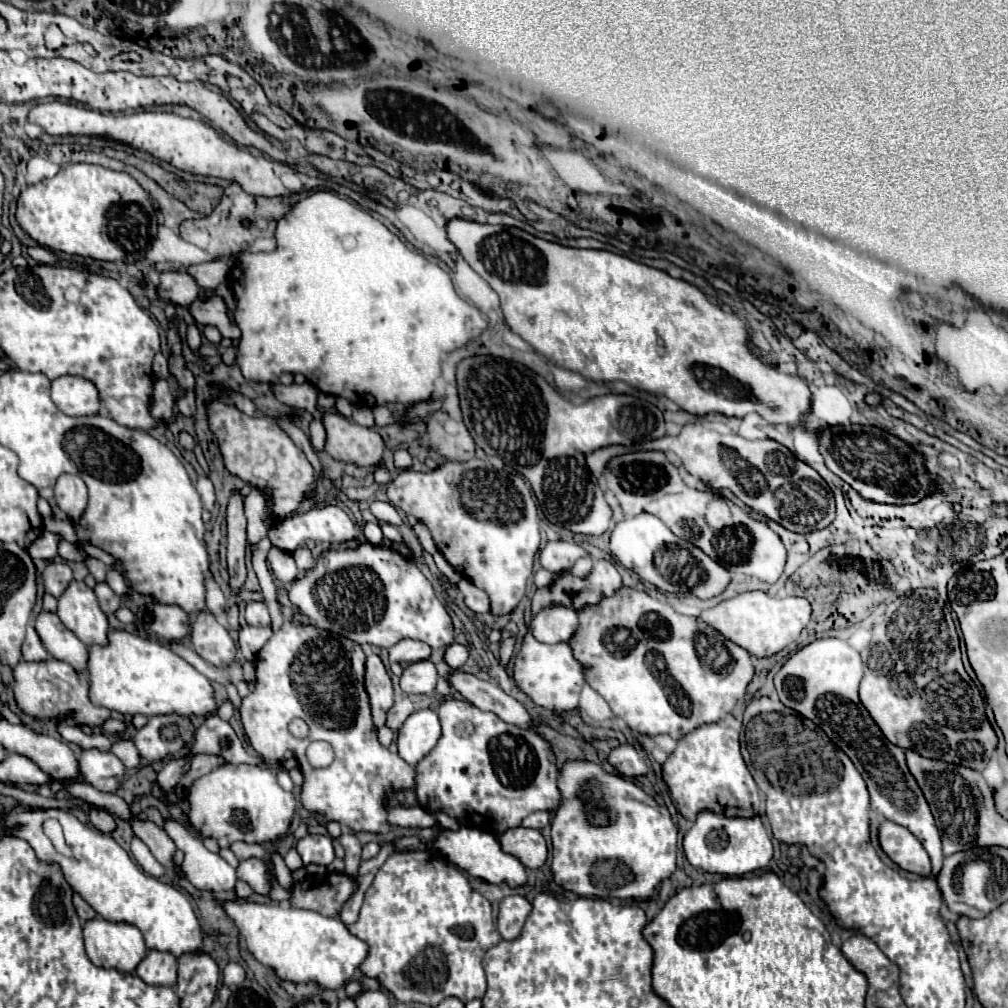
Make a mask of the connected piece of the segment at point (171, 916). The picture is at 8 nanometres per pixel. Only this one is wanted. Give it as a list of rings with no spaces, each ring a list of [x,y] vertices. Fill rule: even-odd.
[[[19,806],[5,816],[3,824],[11,826],[11,834],[25,838],[37,852],[39,860],[59,862],[65,880],[93,910],[101,914],[101,918],[109,922],[125,922],[137,926],[149,950],[171,952],[177,958],[185,952],[201,952],[203,930],[189,898],[171,884],[165,884],[153,876],[145,876],[139,870],[139,866],[129,858],[129,854],[111,836],[95,828],[87,828],[67,810],[29,810]],[[51,818],[63,826],[65,844],[73,848],[73,858],[57,854],[55,846],[45,836],[43,822]]]

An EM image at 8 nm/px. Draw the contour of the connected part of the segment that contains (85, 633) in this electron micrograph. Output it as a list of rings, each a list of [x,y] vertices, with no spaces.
[[[73,580],[59,598],[59,620],[85,644],[105,646],[109,634],[107,614],[101,610],[95,592],[85,584]]]

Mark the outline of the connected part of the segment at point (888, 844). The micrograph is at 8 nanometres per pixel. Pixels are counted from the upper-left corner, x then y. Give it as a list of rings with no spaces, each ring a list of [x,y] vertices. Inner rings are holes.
[[[885,820],[879,826],[879,844],[883,852],[903,870],[929,876],[931,874],[931,860],[927,850],[921,842],[905,828],[891,820]]]

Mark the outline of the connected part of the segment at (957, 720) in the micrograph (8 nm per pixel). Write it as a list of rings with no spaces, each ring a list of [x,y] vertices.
[[[915,588],[911,594],[899,598],[887,608],[883,622],[873,628],[859,696],[861,704],[867,708],[891,744],[897,744],[903,750],[915,750],[925,758],[943,760],[981,772],[997,748],[997,736],[985,716],[985,700],[963,668],[959,638],[945,602],[947,600],[943,600],[933,588]]]

